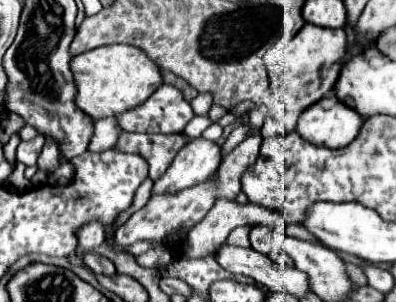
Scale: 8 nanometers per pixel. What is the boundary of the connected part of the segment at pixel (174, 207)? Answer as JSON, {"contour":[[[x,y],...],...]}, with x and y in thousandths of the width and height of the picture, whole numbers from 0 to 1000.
{"contour":[[[657,444],[629,450],[629,460],[619,460],[614,474],[604,474],[568,526],[563,540],[553,546],[553,566],[543,579],[543,593],[523,593],[518,606],[503,606],[495,616],[477,619],[477,626],[462,626],[452,639],[432,639],[432,646],[381,646],[381,659],[371,666],[371,679],[351,699],[341,699],[326,732],[316,745],[306,745],[290,778],[285,778],[285,798],[290,811],[301,818],[321,818],[321,811],[336,811],[346,798],[376,798],[386,818],[402,818],[412,811],[412,798],[447,772],[452,758],[467,758],[467,785],[457,798],[442,798],[432,805],[442,838],[447,838],[447,858],[467,858],[462,851],[462,825],[472,811],[472,772],[503,738],[513,732],[513,719],[533,699],[533,685],[543,679],[548,659],[573,659],[573,666],[588,666],[604,632],[609,632],[609,579],[614,566],[624,566],[624,553],[634,553],[644,540],[644,526],[654,520],[654,497],[662,477],[662,454]]]}

